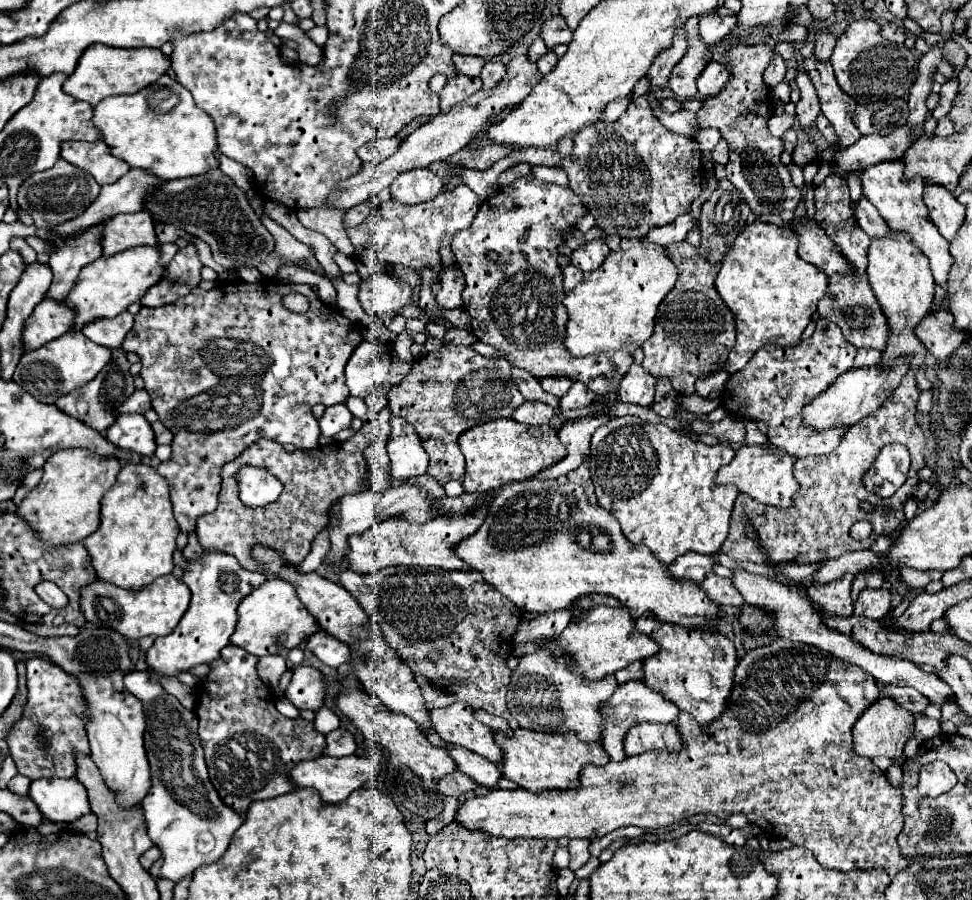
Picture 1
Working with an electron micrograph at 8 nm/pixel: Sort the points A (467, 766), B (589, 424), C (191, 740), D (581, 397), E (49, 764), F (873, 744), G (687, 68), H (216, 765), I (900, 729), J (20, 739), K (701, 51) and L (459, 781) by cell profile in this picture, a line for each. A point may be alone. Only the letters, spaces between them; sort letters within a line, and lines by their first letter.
A
B
C
D
E J
F I
G K
H
L

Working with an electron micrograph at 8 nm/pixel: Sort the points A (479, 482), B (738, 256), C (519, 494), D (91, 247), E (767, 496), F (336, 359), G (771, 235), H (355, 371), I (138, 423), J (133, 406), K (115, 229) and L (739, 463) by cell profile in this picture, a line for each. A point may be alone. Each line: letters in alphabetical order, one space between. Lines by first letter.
A
B G
C
D
E L
F
H
I
J
K

